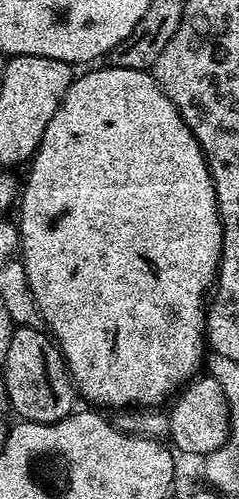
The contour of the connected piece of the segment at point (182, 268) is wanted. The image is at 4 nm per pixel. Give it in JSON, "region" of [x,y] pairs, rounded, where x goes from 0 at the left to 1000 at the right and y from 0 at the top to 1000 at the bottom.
{"region":[[[544,132],[494,134],[385,134],[364,140],[385,144],[364,144],[351,152],[318,150],[301,158],[272,196],[238,212],[238,228],[205,236],[205,253],[188,253],[188,269],[121,323],[113,363],[92,363],[88,399],[71,409],[71,447],[88,469],[113,579],[155,605],[192,663],[222,675],[280,729],[310,776],[331,776],[335,790],[381,808],[368,812],[418,820],[464,816],[531,822],[552,814],[665,814],[678,812],[665,810],[678,802],[711,804],[837,743],[849,697],[858,705],[858,603],[887,583],[916,541],[933,453],[916,443],[916,415],[866,319],[849,315],[824,277],[808,277],[741,212],[724,212],[628,142]]]}

